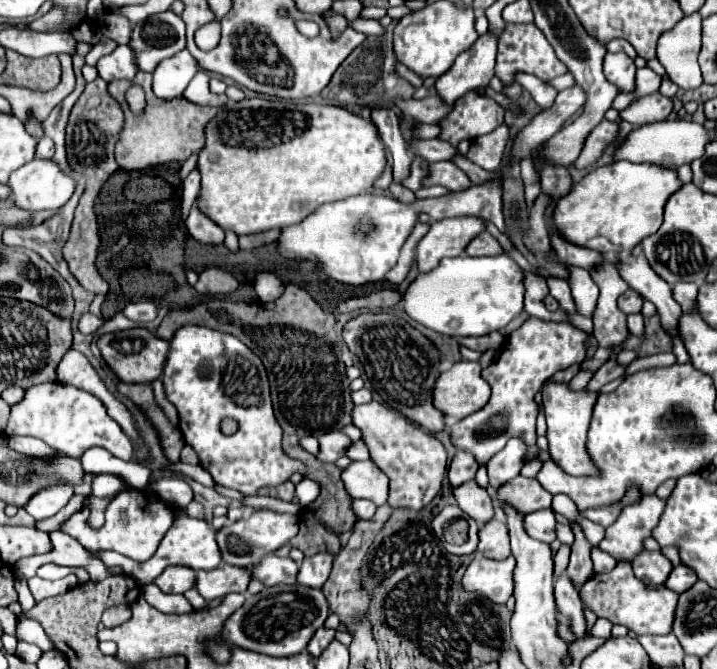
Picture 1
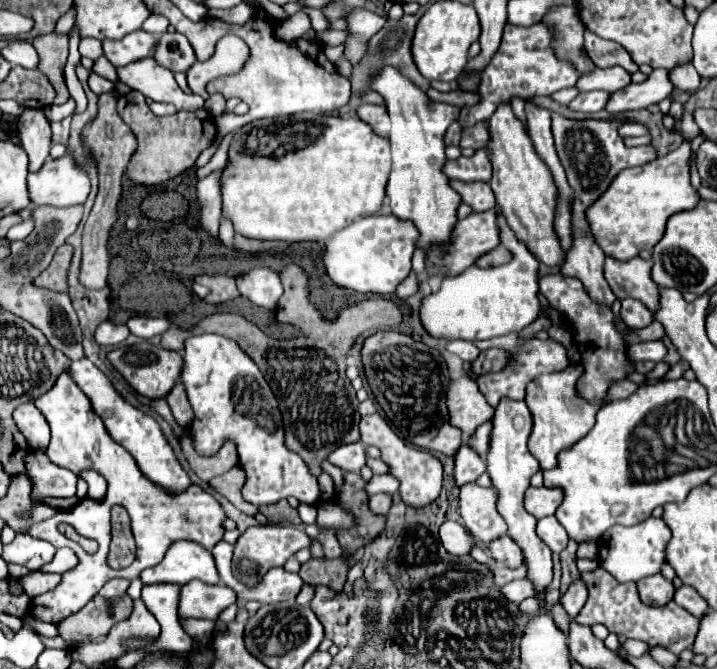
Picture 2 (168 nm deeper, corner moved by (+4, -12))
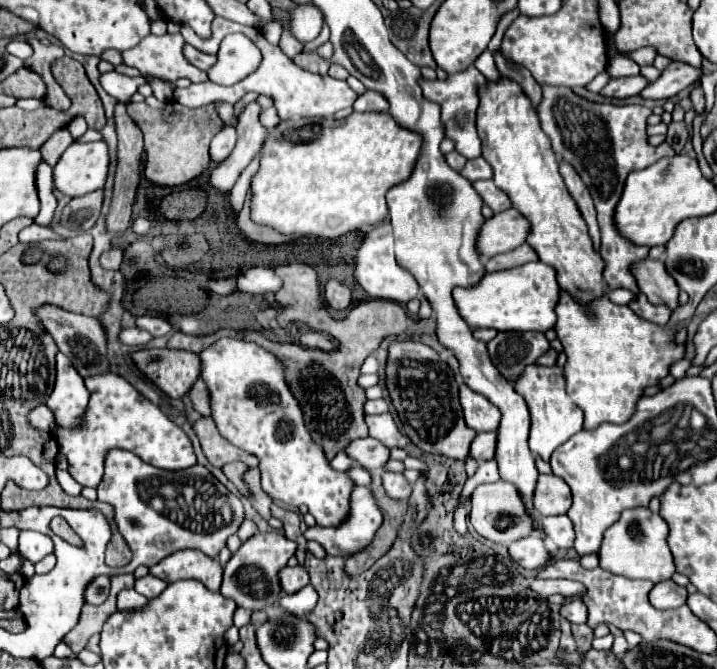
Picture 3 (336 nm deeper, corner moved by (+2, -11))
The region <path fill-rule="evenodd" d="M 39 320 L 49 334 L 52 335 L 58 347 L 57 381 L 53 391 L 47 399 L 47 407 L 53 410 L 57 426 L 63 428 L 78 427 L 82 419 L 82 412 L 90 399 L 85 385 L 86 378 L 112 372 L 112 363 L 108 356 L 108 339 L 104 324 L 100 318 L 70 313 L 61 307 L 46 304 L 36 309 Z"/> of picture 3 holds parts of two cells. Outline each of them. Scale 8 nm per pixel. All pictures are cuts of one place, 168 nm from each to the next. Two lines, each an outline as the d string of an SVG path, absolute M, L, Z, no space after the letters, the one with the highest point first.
M46 304L36 309L39 320L57 344L58 351L67 355L81 378L92 378L100 374L112 372L112 363L108 356L108 339L104 324L100 318L84 316L83 314L70 313L61 307Z
M57 353L57 381L47 399L47 407L53 410L57 426L63 428L78 427L82 412L90 399L89 391L81 375L77 374L67 355Z

